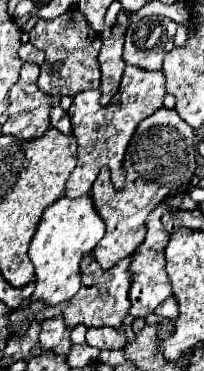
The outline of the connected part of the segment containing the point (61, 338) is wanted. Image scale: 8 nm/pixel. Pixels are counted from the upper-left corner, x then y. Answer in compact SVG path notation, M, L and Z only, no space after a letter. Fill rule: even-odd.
M49 318L41 322L39 342L45 350L55 350L57 354L69 354L65 338L67 338L67 326L65 322L61 322L61 318Z

